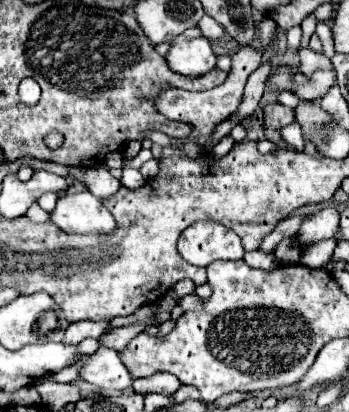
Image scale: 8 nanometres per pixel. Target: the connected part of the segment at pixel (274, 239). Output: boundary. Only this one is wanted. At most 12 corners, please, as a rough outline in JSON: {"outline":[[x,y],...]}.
{"outline":[[290,216],[266,236],[260,250],[274,252],[284,238],[296,236],[304,216]]}

